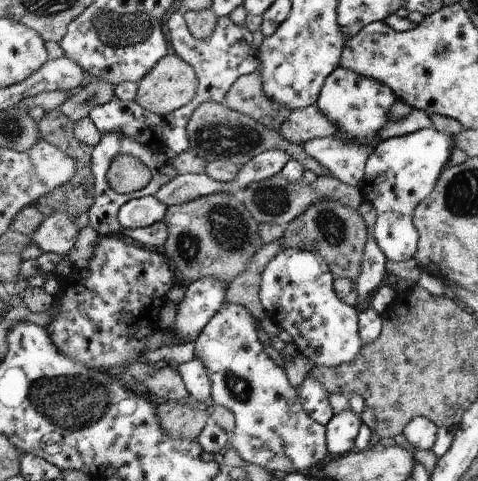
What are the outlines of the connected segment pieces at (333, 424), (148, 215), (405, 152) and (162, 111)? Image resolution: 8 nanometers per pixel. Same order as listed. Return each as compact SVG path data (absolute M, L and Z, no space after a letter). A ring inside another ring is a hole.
M350 407L339 414L335 414L325 424L328 435L328 449L337 457L352 451L358 431L361 428L361 418Z
M147 195L126 202L119 214L119 223L124 229L147 227L163 220L167 206L154 195Z
M432 126L422 130L417 130L416 132L401 137L390 137L389 139L382 140L376 144L376 146L373 148L373 151L369 154L365 164L363 180L360 182L360 188L365 202L370 203L374 207L374 210L377 212L377 224L375 225L374 237L379 244L380 250L384 252L388 260L405 261L410 260L410 258L414 258L415 252L417 251L417 242L419 241L419 232L414 226L413 214L415 208L420 204L420 202L422 202L422 199L426 198L432 192L432 190L434 190L434 186L436 186L436 183L438 182L438 177L440 176L442 169L444 169L444 165L446 162L448 162L448 159L452 154L453 136L454 135L437 131L434 126Z
M174 52L162 57L141 81L137 82L135 100L144 110L156 113L163 118L173 110L183 107L197 94L197 73L193 66Z

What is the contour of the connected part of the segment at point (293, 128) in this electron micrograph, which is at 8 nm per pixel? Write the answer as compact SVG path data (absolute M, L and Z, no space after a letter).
M314 103L293 110L282 123L279 133L288 142L301 145L310 139L337 136L337 126L332 124Z

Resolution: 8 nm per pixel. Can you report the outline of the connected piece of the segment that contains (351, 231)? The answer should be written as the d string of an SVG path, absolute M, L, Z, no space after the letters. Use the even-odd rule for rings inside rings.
M324 199L313 204L305 213L297 216L283 232L283 248L313 251L321 255L337 278L356 282L361 276L363 258L366 250L367 226L364 226L360 212L345 207L336 201Z

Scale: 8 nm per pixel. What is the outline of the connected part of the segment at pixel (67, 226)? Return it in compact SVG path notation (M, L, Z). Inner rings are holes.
M57 212L40 223L31 234L31 242L44 253L56 253L63 260L57 266L56 275L66 275L72 264L67 256L68 251L76 242L80 230L67 213Z

